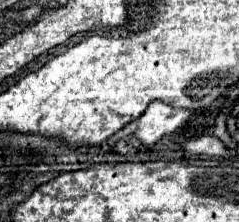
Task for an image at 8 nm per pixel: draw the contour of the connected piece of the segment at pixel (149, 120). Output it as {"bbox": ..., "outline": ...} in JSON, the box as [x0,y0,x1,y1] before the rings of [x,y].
{"bbox":[136,101,190,145],"outline":[[[154,101],[150,107],[138,117],[138,129],[136,129],[136,139],[146,145],[158,143],[162,137],[172,135],[178,127],[186,123],[190,117],[190,109],[176,109],[168,103]]]}

